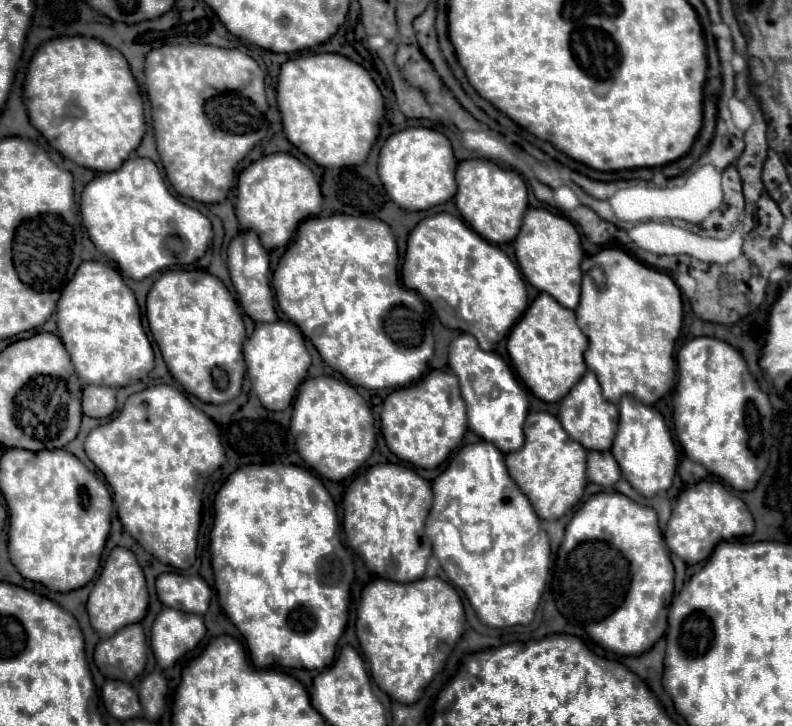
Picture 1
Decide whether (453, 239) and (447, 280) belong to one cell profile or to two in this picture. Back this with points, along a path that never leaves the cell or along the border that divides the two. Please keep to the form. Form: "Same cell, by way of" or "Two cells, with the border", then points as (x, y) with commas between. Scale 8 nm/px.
Same cell, by way of (448, 258)

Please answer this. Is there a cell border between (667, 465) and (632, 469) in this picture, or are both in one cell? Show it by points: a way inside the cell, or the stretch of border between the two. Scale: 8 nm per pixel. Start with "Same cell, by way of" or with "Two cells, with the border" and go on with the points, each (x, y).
Same cell, by way of (663, 451), (648, 459)

